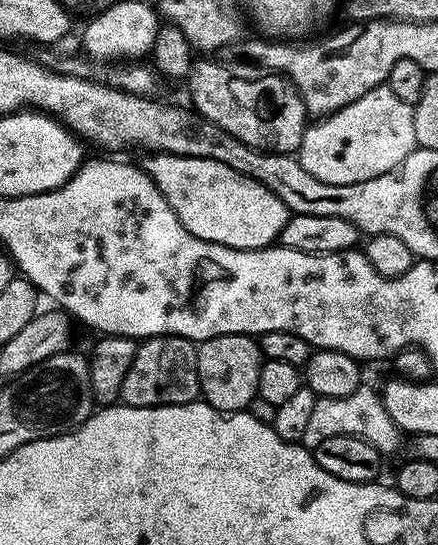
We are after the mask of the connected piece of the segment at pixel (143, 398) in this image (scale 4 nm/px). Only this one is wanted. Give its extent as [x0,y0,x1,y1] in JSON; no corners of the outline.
[119,337,200,407]

